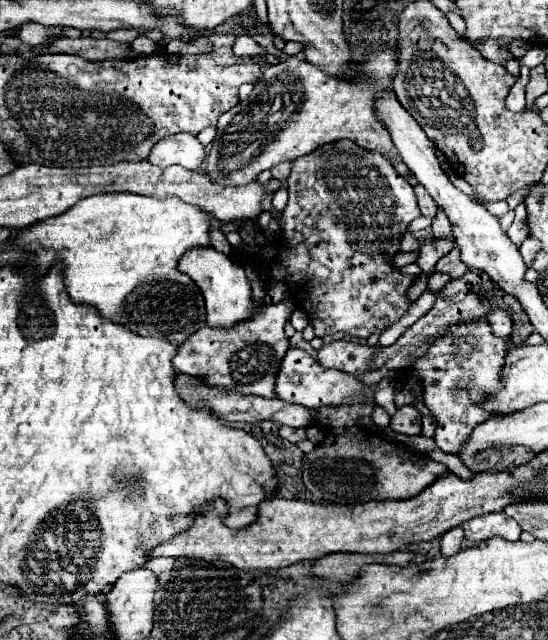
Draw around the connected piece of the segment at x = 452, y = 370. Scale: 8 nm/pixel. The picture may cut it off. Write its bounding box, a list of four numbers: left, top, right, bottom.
[408,318,506,454]

